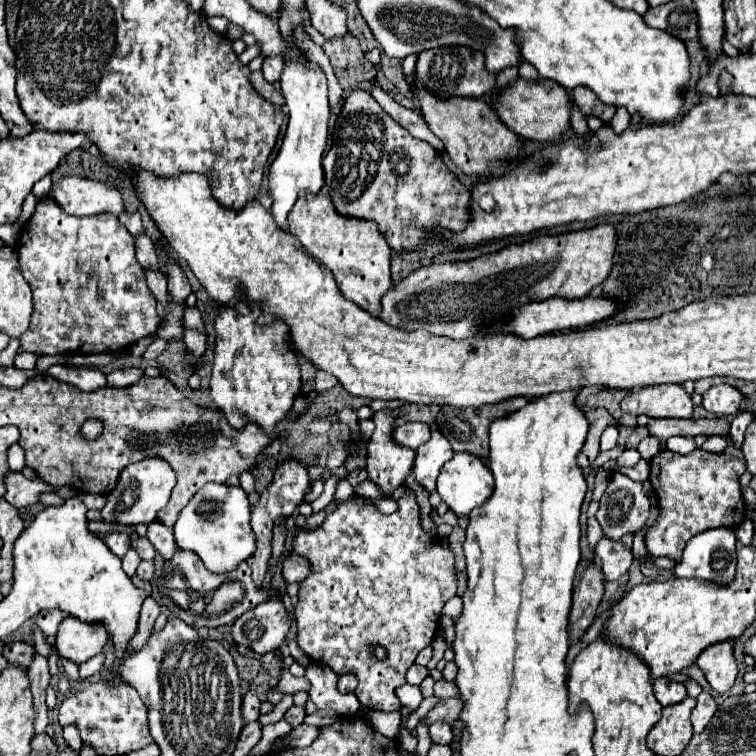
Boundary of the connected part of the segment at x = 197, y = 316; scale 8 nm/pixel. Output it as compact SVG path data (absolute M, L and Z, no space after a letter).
M183 303L183 329L195 329L195 331L207 335L203 317L201 317L201 313L199 313L197 307L189 307L189 305Z

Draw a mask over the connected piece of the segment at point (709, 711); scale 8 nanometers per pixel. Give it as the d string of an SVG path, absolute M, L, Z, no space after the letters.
M703 691L703 693L697 697L697 707L695 707L693 713L691 713L691 723L693 723L695 733L701 733L701 731L707 727L707 723L709 723L711 717L715 715L715 711L717 711L717 705L715 705L713 697Z

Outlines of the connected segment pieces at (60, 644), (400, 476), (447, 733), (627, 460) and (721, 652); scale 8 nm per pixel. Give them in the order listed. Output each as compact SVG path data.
M65 617L57 631L55 647L59 655L75 661L77 665L99 655L109 639L103 623L83 623L75 617Z
M379 411L373 415L375 431L367 443L365 471L369 481L379 487L383 497L389 497L411 475L415 451L399 447L391 439L395 427L395 415L391 411Z
M437 721L429 725L429 735L433 739L433 743L445 743L449 745L453 741L453 733L451 733L451 725L445 721Z
M627 449L627 451L617 459L617 463L619 463L619 465L625 465L625 467L635 467L635 465L639 463L639 459L641 459L641 455L639 455L637 449Z
M731 641L713 643L711 647L703 649L695 663L705 673L705 679L717 693L727 693L733 687L737 677L737 663L733 659Z

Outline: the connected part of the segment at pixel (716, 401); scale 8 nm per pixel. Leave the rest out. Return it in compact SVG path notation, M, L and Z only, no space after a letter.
M715 385L703 395L703 407L709 413L715 413L717 417L739 413L741 401L743 395L731 385Z

